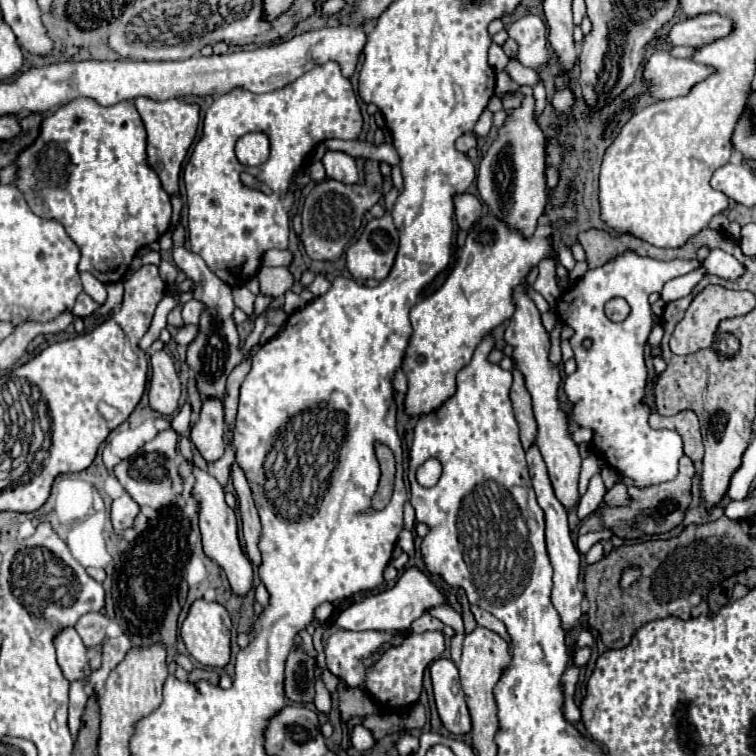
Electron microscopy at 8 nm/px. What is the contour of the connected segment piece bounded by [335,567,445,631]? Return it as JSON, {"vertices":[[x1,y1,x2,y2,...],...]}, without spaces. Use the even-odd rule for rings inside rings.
{"vertices":[[409,567,399,577,395,587,387,589,385,593,367,595,365,599,353,603,345,611,341,611,335,623,339,629,345,629,345,631,407,631,415,619,427,613,427,609,441,603,445,603,445,597,435,587,435,583,423,571]]}

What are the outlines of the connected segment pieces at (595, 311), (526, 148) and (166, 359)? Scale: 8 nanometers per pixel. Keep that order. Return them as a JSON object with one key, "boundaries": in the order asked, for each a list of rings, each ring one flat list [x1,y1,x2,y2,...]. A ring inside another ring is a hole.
{"boundaries":[[[719,247,711,249,703,263,699,263,699,259,657,261,625,251,617,257,617,261,609,261,601,269,589,269,567,293,563,293,557,305,559,319,575,329,571,347,575,351,577,371,569,375,563,385,569,403,573,405,571,417,577,425,589,427,597,433,591,441,591,449,597,457,605,459,609,467,633,479,637,487,671,481,677,475,677,461,683,457,681,435,669,429,651,429,647,421,649,407,643,403,647,385,643,353,653,325,649,295,653,291,661,291,667,281,687,275,697,267,705,267,707,273,729,281,735,281,741,273,745,273,733,255],[613,297,623,297,631,307,631,315,621,323,609,321,603,311,605,303],[585,339,591,341,589,349,583,347]],[[525,97,519,109,513,109,505,125,499,129,497,139,491,143,487,155,479,165,477,187,483,201,497,213,497,217,505,217,509,225,517,225,517,229,525,229,525,233,533,233,533,225,537,225,537,217,541,217,547,195,545,195,545,147,543,133,533,117,533,97]],[[165,351,151,355,151,385,149,385,149,403,161,415,173,415,179,407,181,385,175,371,173,359]]]}

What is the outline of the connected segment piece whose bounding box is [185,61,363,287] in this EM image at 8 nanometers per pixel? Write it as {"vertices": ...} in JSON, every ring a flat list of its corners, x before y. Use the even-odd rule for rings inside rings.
{"vertices":[[327,61,323,65,315,65,311,71,295,79,291,85,270,93,251,93,247,89,233,89,229,93,219,95,213,105,205,113,203,135,193,149,191,161,185,167,185,187,187,187,187,203,189,203,189,249,203,257,207,267,225,283,241,285,239,281,249,281,257,275,261,267,261,257,269,249,287,249,289,239,289,211,293,207,293,183,295,173,309,165,309,155,315,145,327,139,357,139,363,129,361,109,355,99,355,91,349,79,343,77,337,61],[247,133,265,133,269,137,269,157,263,165,247,167,241,165,235,157,235,143,239,137],[249,171,259,177,265,185,271,187,271,195,263,195,261,191,247,189,239,181,239,173]]}

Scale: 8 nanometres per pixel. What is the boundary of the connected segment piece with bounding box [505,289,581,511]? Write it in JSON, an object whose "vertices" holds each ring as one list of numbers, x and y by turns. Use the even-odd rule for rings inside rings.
{"vertices":[[517,289,515,305,517,305,517,311,513,313,513,317,505,329,505,343,513,347,511,357,515,361,515,369,519,369,523,373,525,387,533,397,533,415,535,415,535,421,539,427,537,447,539,447,543,461,547,465,555,495,569,511,579,499,577,479,579,479,579,469,581,469,581,457,579,457,577,443,573,441,573,437,569,433,569,417,561,409,561,403,559,403,561,373,559,373,559,367,549,361,549,333,545,331,545,327,541,323,541,313,535,307,535,303,525,295,523,289]]}

